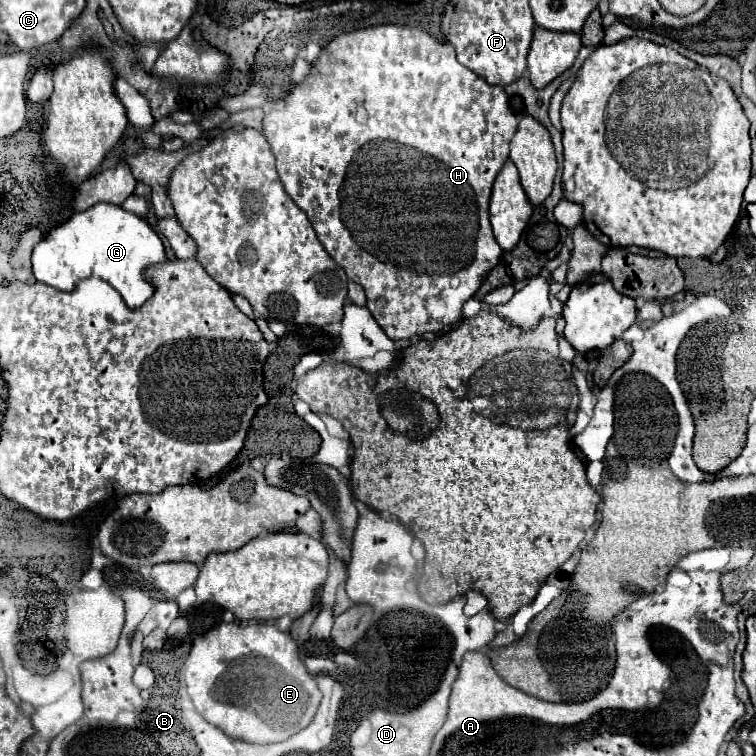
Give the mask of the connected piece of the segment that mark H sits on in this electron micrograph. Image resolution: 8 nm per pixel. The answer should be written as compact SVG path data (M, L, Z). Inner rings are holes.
M377 25L345 33L327 43L319 59L311 65L307 79L295 85L295 89L285 97L285 105L277 109L276 115L264 117L263 131L275 155L277 173L285 191L307 213L325 251L335 259L337 265L345 269L351 281L365 289L367 309L387 337L411 339L423 333L441 331L445 325L459 319L463 303L475 295L487 271L493 269L501 257L501 247L497 245L489 223L489 197L491 185L509 157L509 143L520 121L520 116L511 110L503 87L489 87L483 77L463 67L455 59L455 47L451 43L439 43L429 33L421 33L419 27ZM379 297L387 301L385 307L377 307L375 301Z

